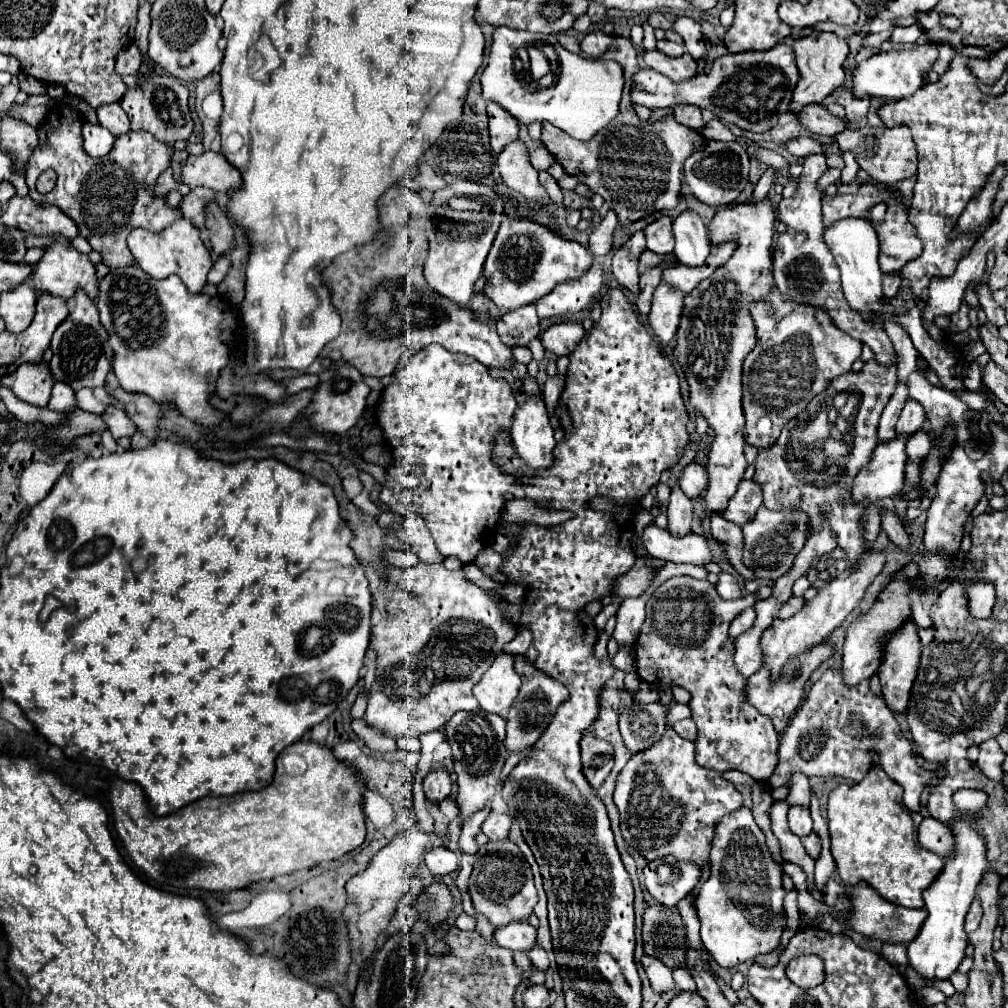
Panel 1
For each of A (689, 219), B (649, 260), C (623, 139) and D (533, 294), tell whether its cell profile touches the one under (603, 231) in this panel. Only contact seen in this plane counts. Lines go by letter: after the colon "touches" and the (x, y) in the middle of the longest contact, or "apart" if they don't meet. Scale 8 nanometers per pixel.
A: apart
B: apart
C: touches (616, 215)
D: touches (590, 251)

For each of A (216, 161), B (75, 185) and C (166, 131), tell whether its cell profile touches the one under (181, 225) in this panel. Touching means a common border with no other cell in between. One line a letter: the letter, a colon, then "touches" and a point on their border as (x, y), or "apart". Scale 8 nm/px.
A: apart
B: touches (147, 230)
C: apart

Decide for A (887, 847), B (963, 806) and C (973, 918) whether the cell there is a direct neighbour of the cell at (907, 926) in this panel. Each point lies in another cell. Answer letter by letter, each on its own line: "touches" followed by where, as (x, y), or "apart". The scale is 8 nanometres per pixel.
A: touches (883, 897)
B: touches (920, 926)
C: apart

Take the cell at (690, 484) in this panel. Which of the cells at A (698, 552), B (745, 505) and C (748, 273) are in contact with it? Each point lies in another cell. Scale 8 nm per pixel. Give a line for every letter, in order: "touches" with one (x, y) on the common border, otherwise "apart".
A: apart
B: apart
C: touches (707, 478)

